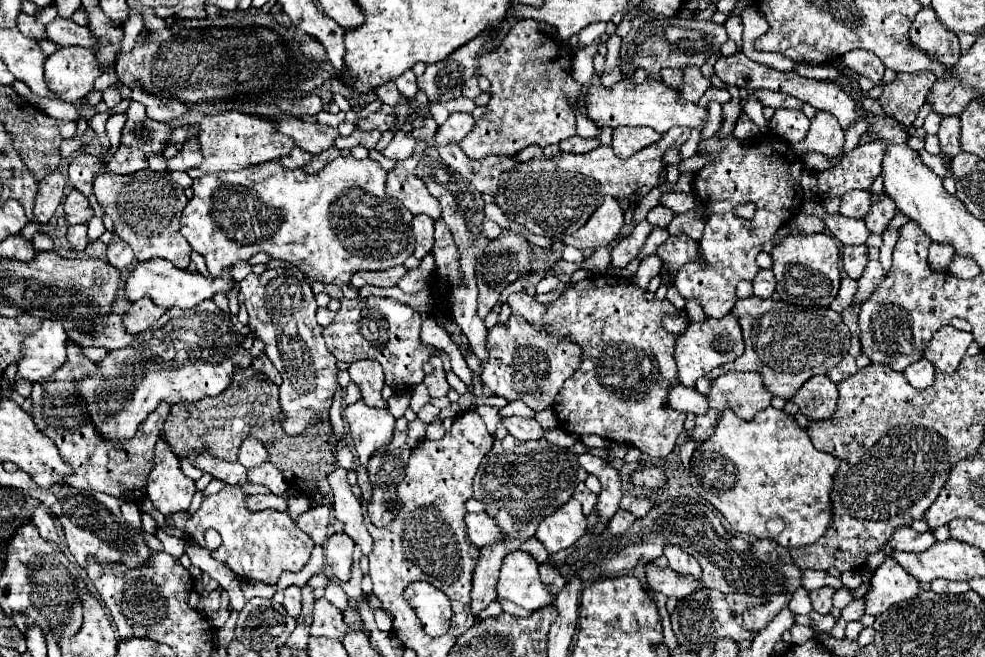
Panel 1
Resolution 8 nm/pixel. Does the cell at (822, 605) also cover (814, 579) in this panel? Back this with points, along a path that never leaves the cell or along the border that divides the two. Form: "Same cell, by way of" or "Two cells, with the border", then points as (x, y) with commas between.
Two cells, with the border (809, 592), (826, 586), (832, 587), (835, 591)

